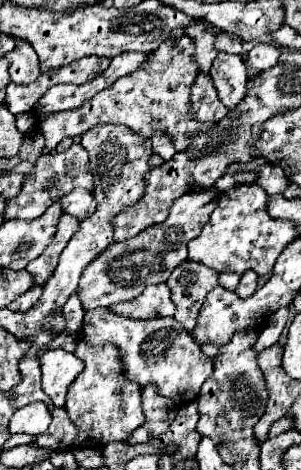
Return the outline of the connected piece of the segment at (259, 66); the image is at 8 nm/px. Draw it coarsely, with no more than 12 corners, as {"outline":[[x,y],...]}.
{"outline":[[257,43],[247,65],[265,71],[277,65],[281,49],[273,43]]}

